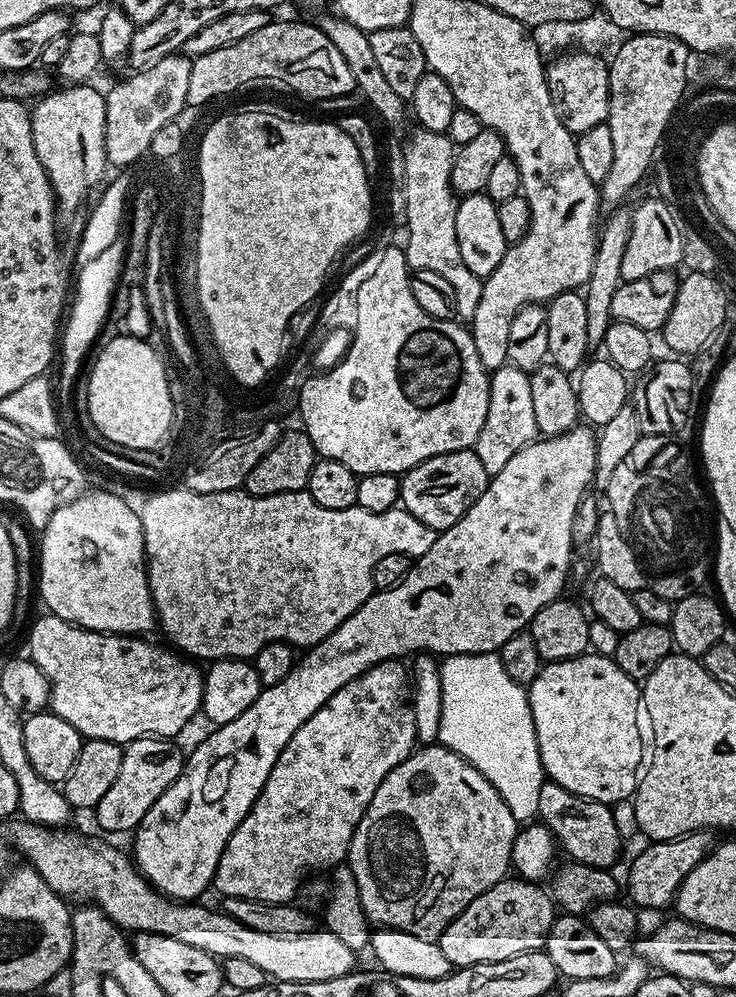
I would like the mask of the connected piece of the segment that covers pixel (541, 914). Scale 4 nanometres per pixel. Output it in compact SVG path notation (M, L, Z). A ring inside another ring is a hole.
M505 878L478 894L446 926L438 941L442 954L456 968L470 968L474 964L502 962L518 954L541 951L554 919L554 903L551 895L540 887L539 883L523 878Z

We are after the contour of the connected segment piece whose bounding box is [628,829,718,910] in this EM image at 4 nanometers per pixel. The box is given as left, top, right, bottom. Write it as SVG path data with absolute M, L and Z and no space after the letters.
M711 829L690 832L678 839L653 841L630 864L628 870L629 901L639 909L658 910L668 907L675 901L677 890L686 875L704 860L718 842Z

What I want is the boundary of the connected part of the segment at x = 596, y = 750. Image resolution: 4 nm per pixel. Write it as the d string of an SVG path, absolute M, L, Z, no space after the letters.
M585 654L575 656L569 660L554 660L545 663L540 672L534 678L532 684L527 685L528 701L530 702L530 714L534 718L534 734L538 738L538 754L544 767L544 775L549 781L574 794L586 797L587 800L597 800L609 806L616 806L619 800L627 801L636 791L638 777L642 772L642 765L646 760L646 740L640 737L640 724L642 728L642 688L637 681L632 680L616 665L615 659L611 656L597 656Z

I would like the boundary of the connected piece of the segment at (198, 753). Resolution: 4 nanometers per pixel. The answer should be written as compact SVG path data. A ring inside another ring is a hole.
M588 426L571 428L569 432L561 436L537 438L522 450L518 450L518 454L514 454L514 458L510 458L510 462L506 462L506 466L502 466L502 470L495 472L489 479L485 492L466 510L466 514L462 514L462 518L458 518L458 522L454 522L454 526L439 533L434 546L430 546L430 550L426 550L426 554L415 557L414 563L409 567L406 575L393 588L373 591L372 597L366 602L362 602L362 606L358 606L358 610L354 610L354 614L350 614L350 618L346 618L346 622L342 622L342 626L338 626L338 630L334 630L321 644L314 644L307 649L301 655L304 657L301 660L299 657L293 663L290 674L286 674L286 678L282 678L282 682L274 682L261 687L258 698L254 698L250 710L242 710L242 714L238 714L238 718L234 718L234 722L226 722L213 727L212 733L192 753L190 751L187 753L184 769L180 771L178 778L165 790L162 798L158 798L158 802L154 802L154 806L150 806L150 810L142 818L139 828L135 829L134 864L140 875L161 896L166 896L169 900L199 901L200 895L215 881L218 858L222 854L230 834L238 826L238 822L242 822L242 818L252 808L252 803L258 798L260 791L264 789L266 778L270 778L270 770L274 770L274 762L278 762L278 754L282 754L286 742L290 742L290 738L294 738L294 730L298 730L298 726L306 723L307 719L314 715L324 703L329 702L342 686L346 686L348 682L358 678L363 672L378 666L380 662L400 660L407 658L406 656L412 658L417 654L431 654L437 658L443 658L446 656L473 656L479 652L496 654L509 638L514 638L516 632L525 631L531 625L534 614L538 614L538 610L542 610L542 606L546 606L563 593L560 591L564 588L564 579L568 576L568 567L572 564L572 551L574 551L570 522L574 522L574 510L578 510L578 502L591 489L588 487L593 487L595 475L596 432Z

